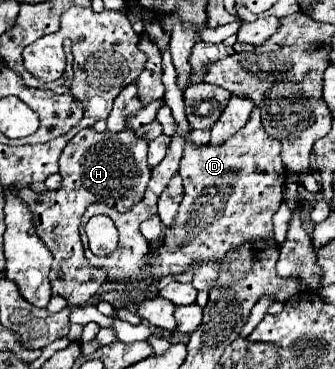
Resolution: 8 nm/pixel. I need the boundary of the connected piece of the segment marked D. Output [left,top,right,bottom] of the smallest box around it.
[149,108,285,292]

